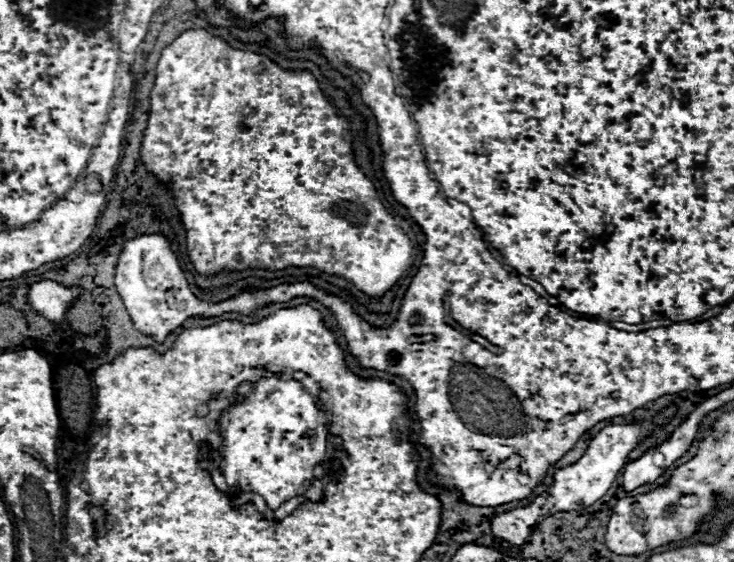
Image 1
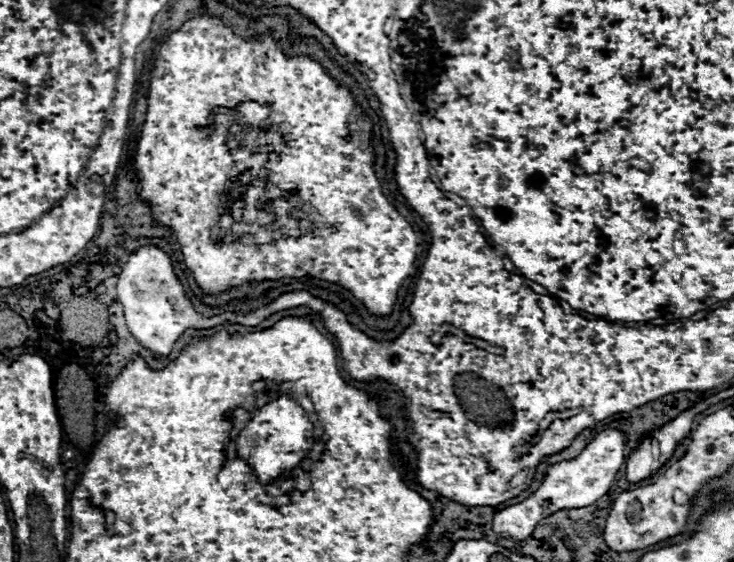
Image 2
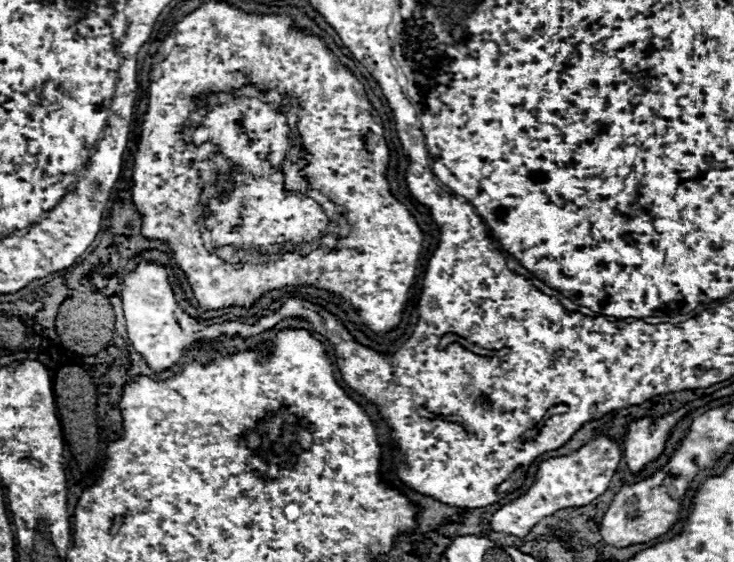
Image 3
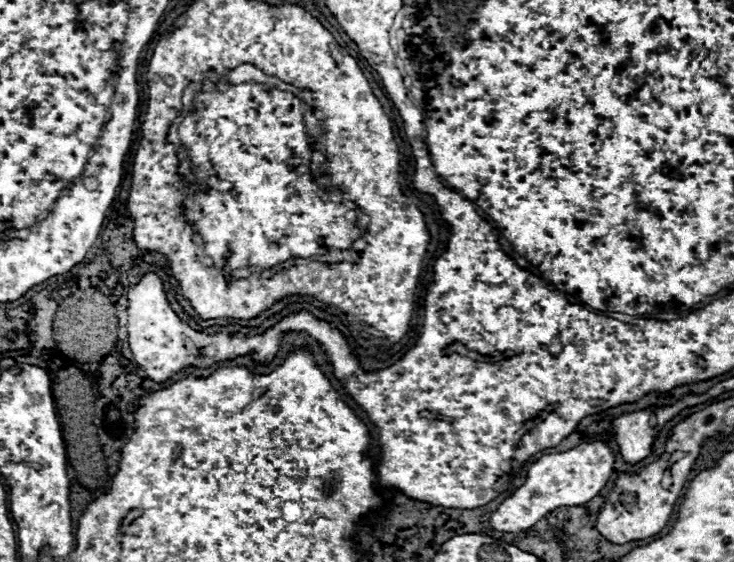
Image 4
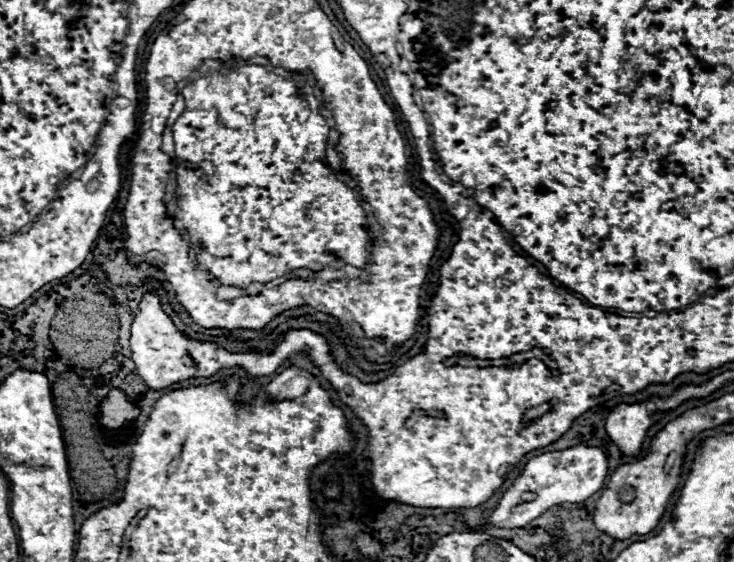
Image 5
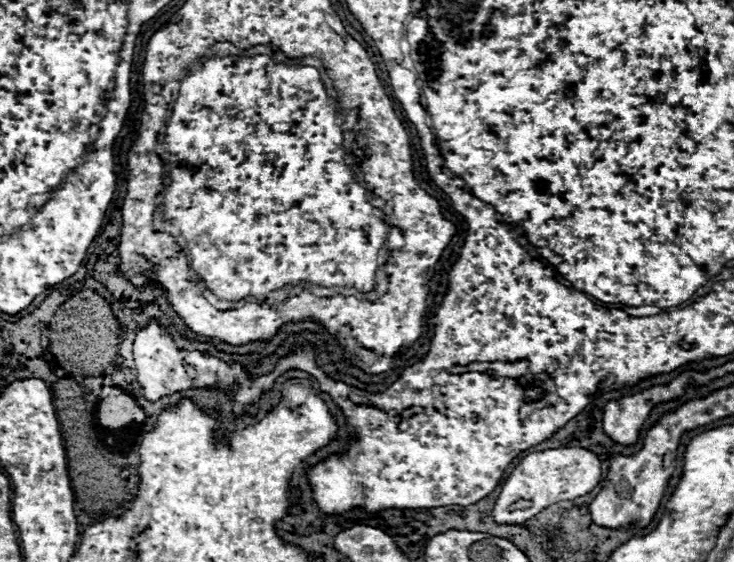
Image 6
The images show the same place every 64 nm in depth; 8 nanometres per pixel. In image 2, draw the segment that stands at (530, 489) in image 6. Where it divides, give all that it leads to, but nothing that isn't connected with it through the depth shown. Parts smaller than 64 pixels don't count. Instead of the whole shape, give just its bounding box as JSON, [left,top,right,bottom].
[492,430,626,540]

